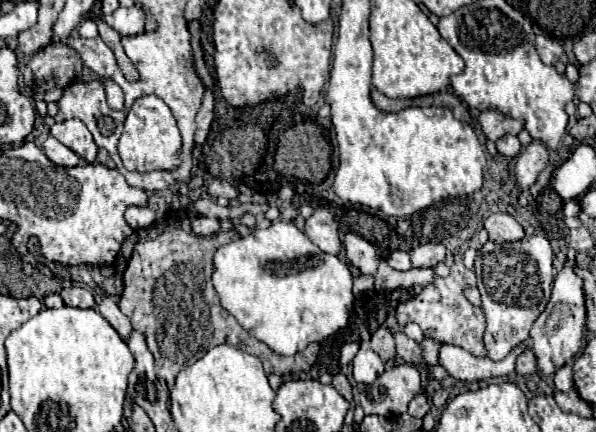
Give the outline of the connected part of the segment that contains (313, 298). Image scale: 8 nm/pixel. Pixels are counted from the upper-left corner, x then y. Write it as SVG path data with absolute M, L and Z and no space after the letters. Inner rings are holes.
M274 220L266 230L252 230L248 236L242 236L242 238L238 238L238 240L226 244L226 246L220 246L220 248L216 250L216 254L214 254L212 284L214 284L214 288L216 288L218 296L220 296L220 304L240 322L240 326L242 326L248 334L252 334L254 338L258 338L260 342L268 344L274 352L284 354L284 356L294 356L296 352L304 350L308 344L312 344L312 342L322 342L322 340L326 340L328 336L332 336L334 332L338 332L340 328L344 328L344 326L348 324L348 318L350 318L354 309L354 295L352 292L353 276L350 270L348 270L348 266L346 266L342 260L338 260L336 256L330 256L330 254L322 252L318 246L314 246L314 244L308 240L308 236L306 236L302 230L298 230L298 228L294 226L294 222L288 222L288 220Z

